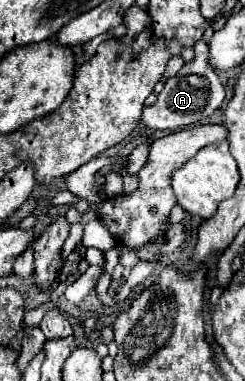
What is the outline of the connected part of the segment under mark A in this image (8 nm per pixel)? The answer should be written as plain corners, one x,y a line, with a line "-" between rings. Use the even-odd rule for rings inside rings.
198,41
194,45
194,53
196,57
186,63
176,77
170,77
164,83
164,89
158,95
158,101
150,107
144,107
140,123
146,125
148,129
154,131
174,131
180,127
188,127
188,125
196,125
198,121
210,117
224,101
224,87
218,79
218,75
212,71
212,67
208,65
208,45
204,41

